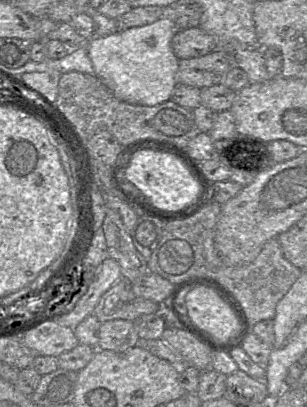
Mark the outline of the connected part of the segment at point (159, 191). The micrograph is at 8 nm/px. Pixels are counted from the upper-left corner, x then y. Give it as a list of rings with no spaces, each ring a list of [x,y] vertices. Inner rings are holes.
[[[153,150],[137,152],[127,170],[127,178],[162,209],[177,210],[195,203],[202,196],[202,185],[174,155]]]

